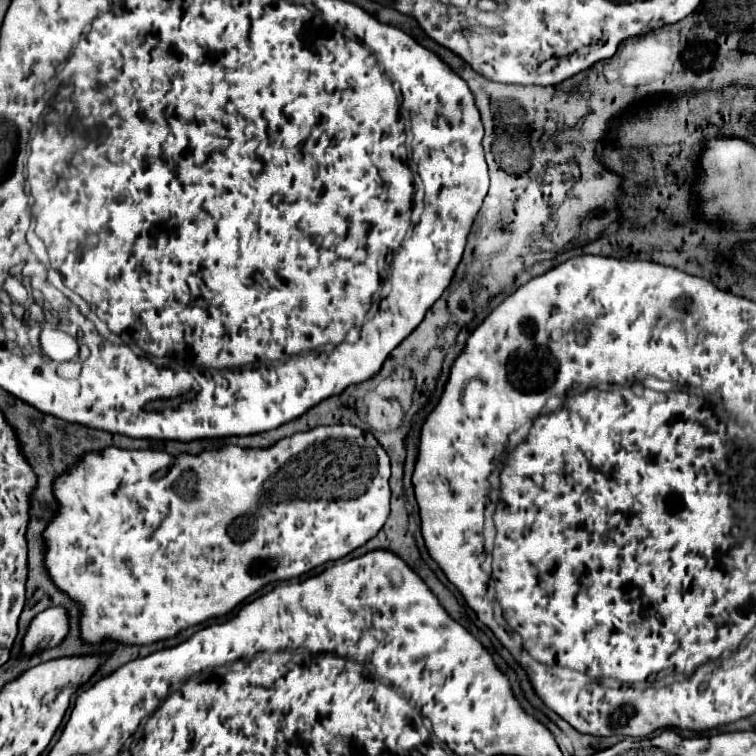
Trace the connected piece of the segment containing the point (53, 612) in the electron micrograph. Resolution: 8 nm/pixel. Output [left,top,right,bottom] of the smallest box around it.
[23,607,69,653]

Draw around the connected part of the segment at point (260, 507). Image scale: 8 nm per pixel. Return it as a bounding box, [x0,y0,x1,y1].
[43,425,391,645]

